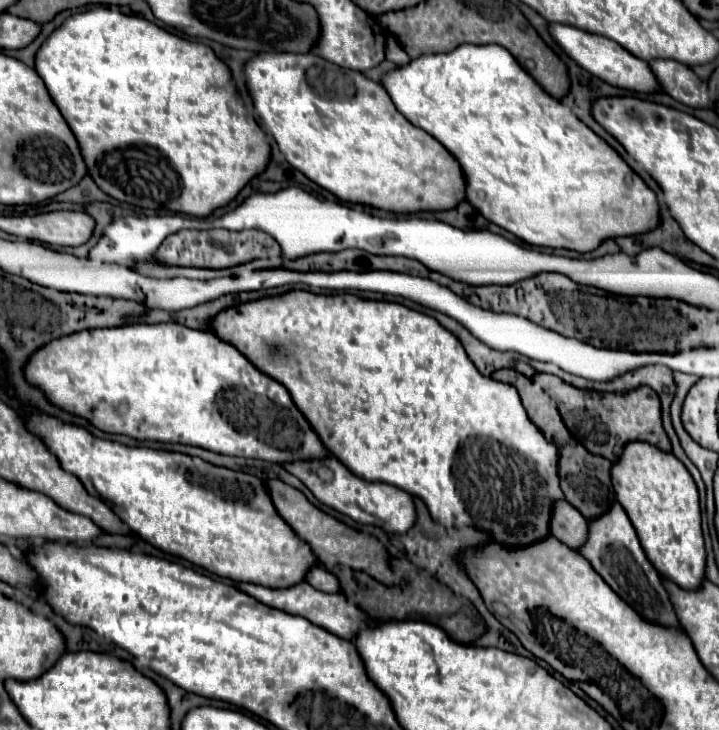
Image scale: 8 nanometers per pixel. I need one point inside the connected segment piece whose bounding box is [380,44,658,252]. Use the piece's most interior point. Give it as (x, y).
(531, 167)

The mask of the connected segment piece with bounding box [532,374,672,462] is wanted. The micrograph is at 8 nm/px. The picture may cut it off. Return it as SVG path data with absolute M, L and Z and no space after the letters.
M538 374L532 380L536 384L540 384L546 390L546 394L556 402L566 428L592 454L604 456L610 462L618 462L624 452L624 446L634 440L648 442L664 452L672 452L670 440L662 428L660 398L656 396L656 392L652 388L640 386L640 390L636 390L632 394L616 396L616 394L580 390L580 388L566 384L558 376L550 376L550 374Z

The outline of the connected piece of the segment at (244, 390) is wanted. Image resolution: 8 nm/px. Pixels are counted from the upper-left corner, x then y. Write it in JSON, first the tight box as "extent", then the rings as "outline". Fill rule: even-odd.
{"extent":[26,322,332,464],"outline":[[[174,322],[82,330],[68,338],[52,340],[30,358],[26,378],[40,386],[52,404],[90,420],[96,428],[110,434],[190,444],[218,454],[256,458],[272,464],[332,456],[280,382],[260,372],[236,346],[220,340],[216,334]],[[120,402],[128,402],[124,416],[116,414]]]}

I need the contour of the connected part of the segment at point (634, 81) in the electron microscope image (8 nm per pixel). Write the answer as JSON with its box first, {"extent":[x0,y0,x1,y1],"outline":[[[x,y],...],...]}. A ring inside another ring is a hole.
{"extent":[548,22,658,92],"outline":[[[550,22],[548,24],[548,32],[554,38],[554,42],[584,70],[588,70],[592,76],[618,86],[618,88],[626,88],[626,90],[634,90],[634,92],[654,92],[658,90],[656,86],[656,78],[650,76],[648,64],[640,58],[636,58],[634,54],[630,54],[628,50],[624,50],[620,44],[616,44],[610,38],[568,26],[568,24],[558,24],[558,22]]]}

